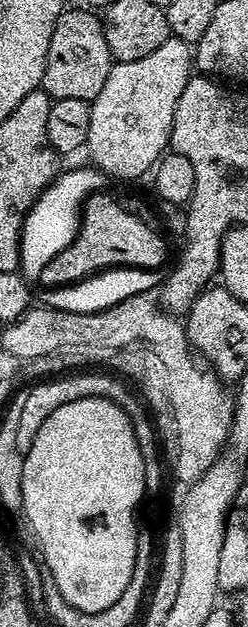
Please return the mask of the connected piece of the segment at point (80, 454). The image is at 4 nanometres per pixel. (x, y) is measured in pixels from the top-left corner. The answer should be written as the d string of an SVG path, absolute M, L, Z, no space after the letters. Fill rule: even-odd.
M85 399L85 403L73 403L73 407L61 407L49 423L45 423L45 431L37 435L37 443L33 443L33 455L29 455L29 463L25 463L25 507L29 507L29 519L31 520L31 529L37 531L39 536L39 555L49 555L49 567L53 567L53 575L57 575L57 583L61 583L61 591L65 591L65 599L69 603L77 603L77 607L85 607L85 611L97 611L97 607L109 607L117 595L121 595L121 587L125 587L125 579L129 579L129 567L133 567L133 523L129 523L129 515L133 515L136 507L141 507L146 495L141 492L141 455L137 455L137 443L133 443L123 434L123 420L117 419L117 414L113 412L113 407L107 407L106 403L101 403L101 399Z

